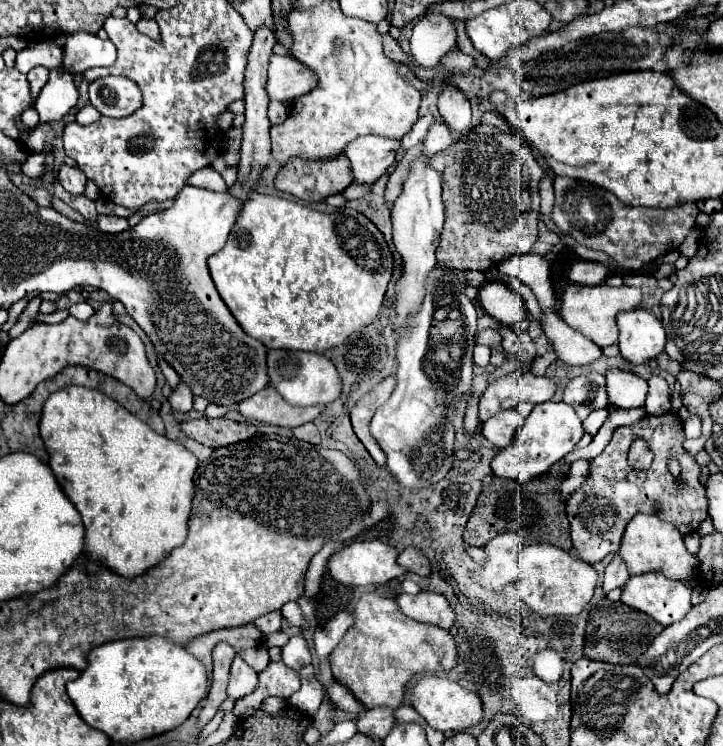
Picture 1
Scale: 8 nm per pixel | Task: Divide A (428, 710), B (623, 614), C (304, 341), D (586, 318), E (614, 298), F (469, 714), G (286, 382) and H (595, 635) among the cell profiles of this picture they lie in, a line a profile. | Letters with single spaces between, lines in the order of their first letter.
A F
B H
C
D E
G

